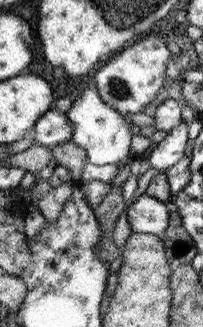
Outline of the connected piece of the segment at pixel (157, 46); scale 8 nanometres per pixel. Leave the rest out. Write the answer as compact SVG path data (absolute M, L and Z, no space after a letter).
M147 34L139 41L127 47L121 55L114 56L95 75L91 77L92 84L99 97L109 107L116 109L124 117L130 113L139 113L145 105L149 105L161 91L165 83L165 67L171 59L171 51L163 39Z

